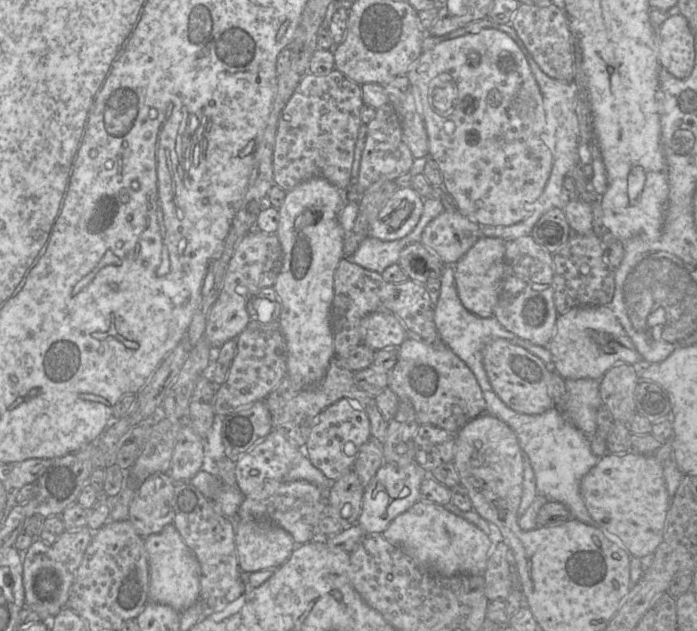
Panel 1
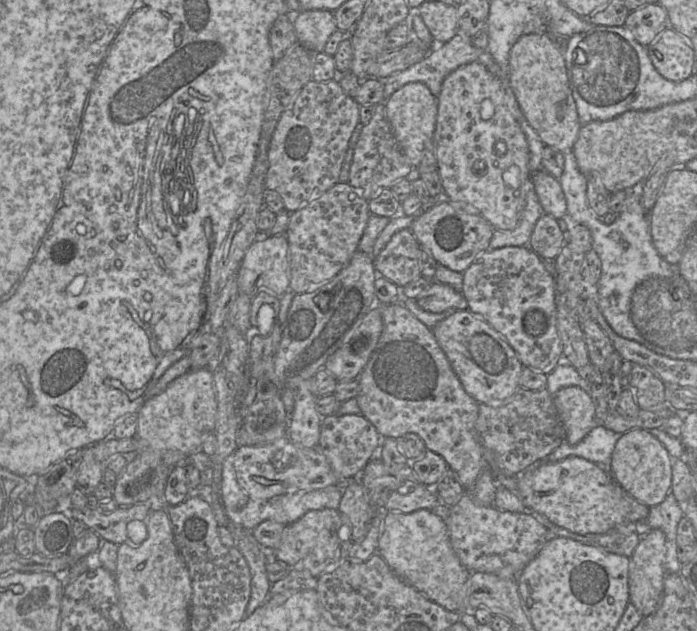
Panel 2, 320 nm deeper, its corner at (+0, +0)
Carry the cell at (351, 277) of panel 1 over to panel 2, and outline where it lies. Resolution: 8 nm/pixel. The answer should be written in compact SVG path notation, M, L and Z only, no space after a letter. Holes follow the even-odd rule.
M433 281L430 287L417 299L417 304L424 310L441 313L449 309L467 309L467 301L462 292L451 285Z

